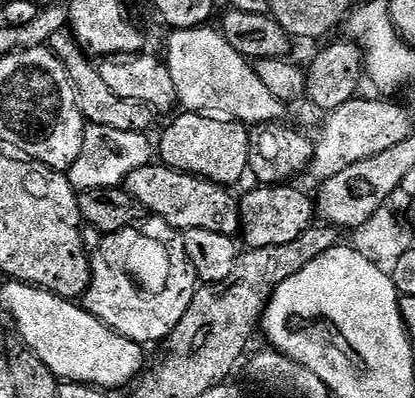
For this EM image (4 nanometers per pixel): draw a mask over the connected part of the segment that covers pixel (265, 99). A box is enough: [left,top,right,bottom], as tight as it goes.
[164,25,288,128]

